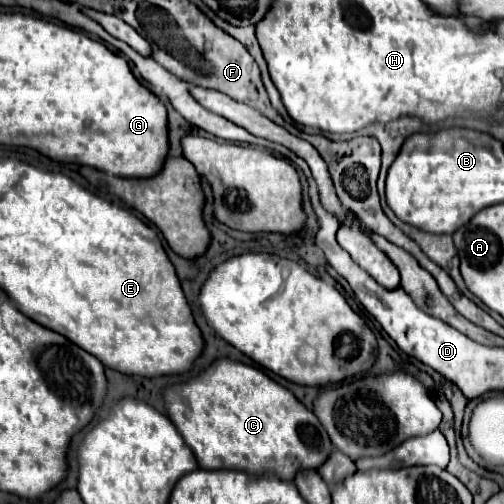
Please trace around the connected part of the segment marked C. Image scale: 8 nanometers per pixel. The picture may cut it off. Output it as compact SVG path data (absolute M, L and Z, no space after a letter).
M219 359L205 373L187 381L185 387L183 383L169 387L165 391L165 403L171 421L183 435L185 443L193 449L197 463L203 469L233 469L245 471L249 475L271 473L277 479L293 481L297 471L305 471L305 467L317 471L317 467L327 461L327 455L333 449L327 431L313 411L297 401L289 389L261 373L261 369L237 361Z

